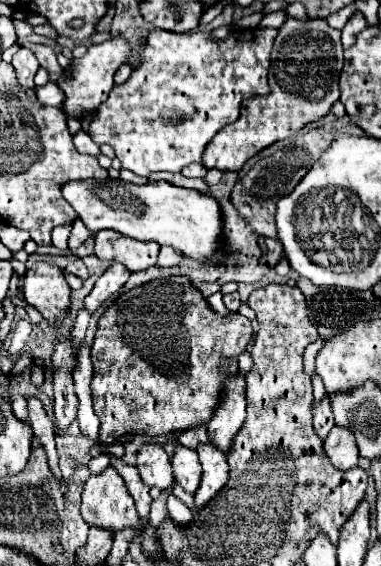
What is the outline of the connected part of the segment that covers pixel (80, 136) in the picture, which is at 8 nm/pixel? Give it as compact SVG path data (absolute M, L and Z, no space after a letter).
M78 131L78 133L74 135L74 145L76 145L78 153L88 153L88 155L94 155L94 157L100 155L98 145L96 145L96 143L90 139L90 135L84 133L84 131Z

